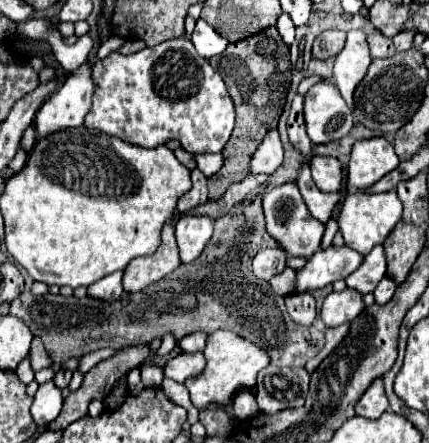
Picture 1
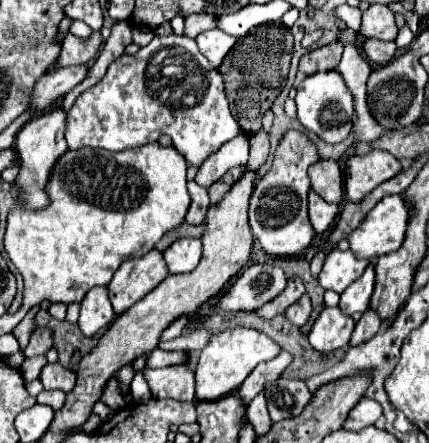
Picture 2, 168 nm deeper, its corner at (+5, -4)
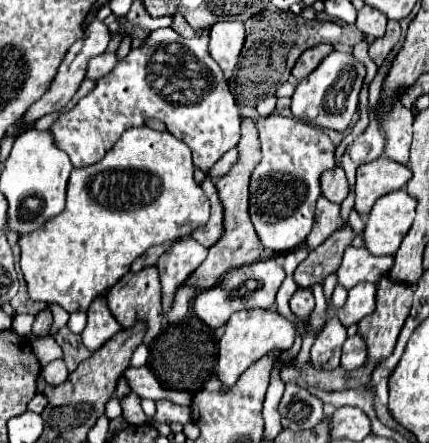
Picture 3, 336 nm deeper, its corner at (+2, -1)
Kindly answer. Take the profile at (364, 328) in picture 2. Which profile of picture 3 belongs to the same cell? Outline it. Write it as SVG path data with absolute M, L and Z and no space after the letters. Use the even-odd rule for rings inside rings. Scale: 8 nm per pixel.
M354 335L354 337L348 337L344 347L342 347L340 365L350 371L350 369L364 365L366 357L368 357L368 349L364 349L364 339L360 335Z

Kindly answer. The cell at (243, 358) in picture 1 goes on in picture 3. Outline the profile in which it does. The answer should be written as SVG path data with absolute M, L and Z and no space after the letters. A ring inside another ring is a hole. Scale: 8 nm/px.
M268 309L238 311L230 317L230 321L226 323L224 335L218 341L218 363L216 363L214 375L222 385L232 387L238 381L238 377L260 357L272 351L290 349L292 343L294 343L294 325L282 315L278 315L276 311L268 311Z

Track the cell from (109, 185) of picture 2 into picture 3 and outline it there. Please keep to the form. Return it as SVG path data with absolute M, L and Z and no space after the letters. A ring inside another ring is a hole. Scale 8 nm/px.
M150 127L128 129L96 165L74 169L70 173L64 211L18 239L22 251L20 269L26 277L28 295L34 301L56 303L68 313L86 311L92 299L128 273L132 261L152 245L190 235L196 227L204 225L210 215L210 203L192 173L194 165L188 145L168 131L160 133Z

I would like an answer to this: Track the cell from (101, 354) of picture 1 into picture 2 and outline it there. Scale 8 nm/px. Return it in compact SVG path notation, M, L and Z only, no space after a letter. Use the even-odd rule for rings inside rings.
M55 362L55 364L47 364L43 368L39 380L43 382L45 390L69 392L69 388L73 388L73 384L75 384L75 372L63 368L59 362Z

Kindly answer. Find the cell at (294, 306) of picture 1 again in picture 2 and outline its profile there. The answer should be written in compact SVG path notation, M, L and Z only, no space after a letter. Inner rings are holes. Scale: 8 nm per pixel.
M303 294L295 304L291 304L291 306L285 310L285 318L287 318L291 324L303 328L303 326L307 324L307 320L309 320L311 310L313 310L311 300L309 300L307 294Z

